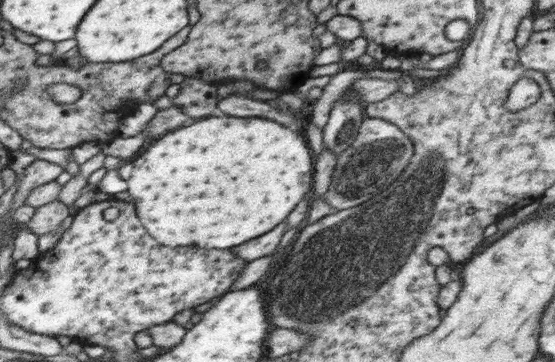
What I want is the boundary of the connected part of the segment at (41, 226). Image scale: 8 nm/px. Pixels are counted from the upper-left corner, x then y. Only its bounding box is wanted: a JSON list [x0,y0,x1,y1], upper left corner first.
[26,202,71,235]

